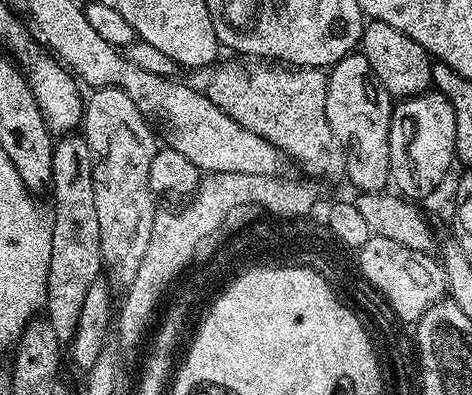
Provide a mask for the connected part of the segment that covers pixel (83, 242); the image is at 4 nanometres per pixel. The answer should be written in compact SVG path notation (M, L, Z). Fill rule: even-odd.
M81 133L61 135L54 142L50 186L54 190L52 213L52 264L48 264L48 288L44 317L52 324L58 341L66 344L80 324L80 312L88 288L99 281L104 270L101 254L99 217L96 216L93 172L96 165L88 140ZM100 273L100 274L98 274Z

